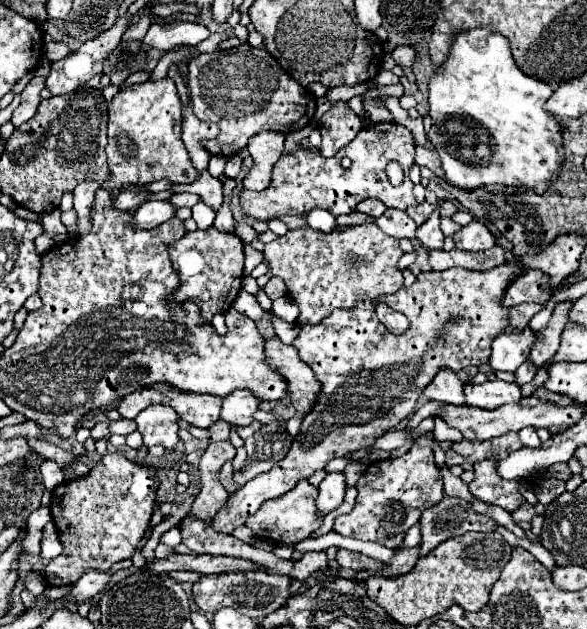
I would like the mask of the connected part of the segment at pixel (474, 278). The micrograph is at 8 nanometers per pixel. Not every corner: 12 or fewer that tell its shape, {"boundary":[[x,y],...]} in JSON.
{"boundary":[[526,267],[420,273],[292,345],[322,385],[290,453],[230,495],[264,501],[408,419],[442,365],[486,363]]}

